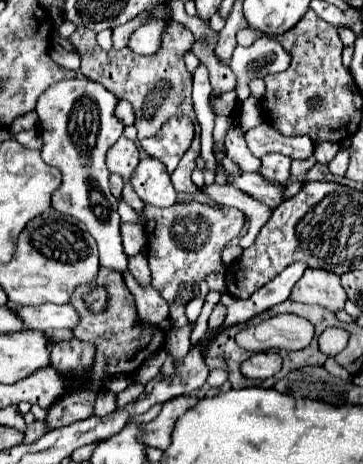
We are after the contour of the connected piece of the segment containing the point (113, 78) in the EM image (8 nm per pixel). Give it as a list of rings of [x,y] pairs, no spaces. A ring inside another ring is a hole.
[[[176,21],[168,23],[166,39],[162,39],[162,47],[158,55],[154,55],[154,59],[134,55],[128,47],[120,49],[118,59],[112,59],[106,51],[100,49],[100,45],[96,43],[96,35],[86,27],[78,27],[74,35],[68,37],[68,41],[74,45],[82,59],[80,71],[84,73],[86,79],[98,81],[108,91],[118,95],[118,99],[126,99],[132,103],[136,111],[134,125],[138,129],[138,137],[154,135],[164,125],[164,121],[168,121],[174,115],[188,115],[196,125],[196,115],[192,109],[192,75],[186,71],[184,65],[184,55],[192,51],[194,37],[180,23]]]

